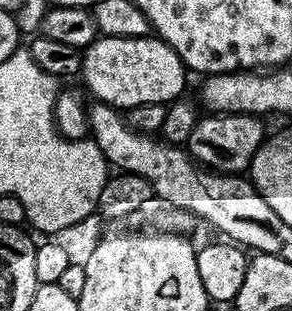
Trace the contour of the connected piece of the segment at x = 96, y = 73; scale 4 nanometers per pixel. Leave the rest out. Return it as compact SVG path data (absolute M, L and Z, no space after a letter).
M98 35L84 49L79 76L85 79L90 94L100 103L118 110L128 110L147 102L169 104L178 99L184 93L181 91L185 88L187 69L179 54L175 54L175 50L171 50L171 46L160 38L152 35L139 38Z

